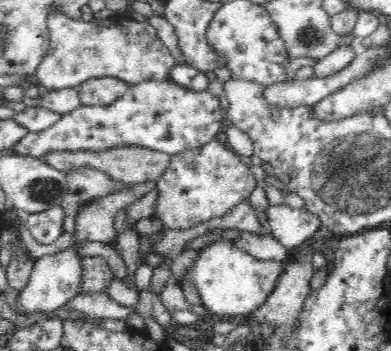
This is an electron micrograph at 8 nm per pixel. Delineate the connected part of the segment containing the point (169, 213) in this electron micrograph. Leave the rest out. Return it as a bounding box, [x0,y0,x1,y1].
[153,140,259,229]

